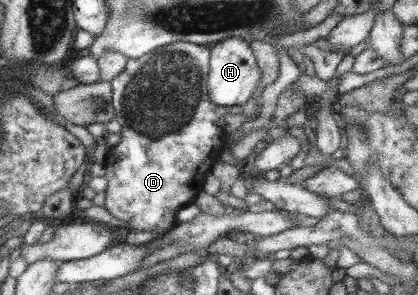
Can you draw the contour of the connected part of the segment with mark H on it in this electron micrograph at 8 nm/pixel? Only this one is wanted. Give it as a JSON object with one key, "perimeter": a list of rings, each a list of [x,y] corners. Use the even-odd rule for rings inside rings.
{"perimeter":[[[228,38],[217,42],[209,50],[209,68],[205,81],[205,92],[208,101],[218,107],[242,105],[248,101],[254,89],[260,83],[260,70],[256,67],[255,57],[249,43],[241,38]]]}

